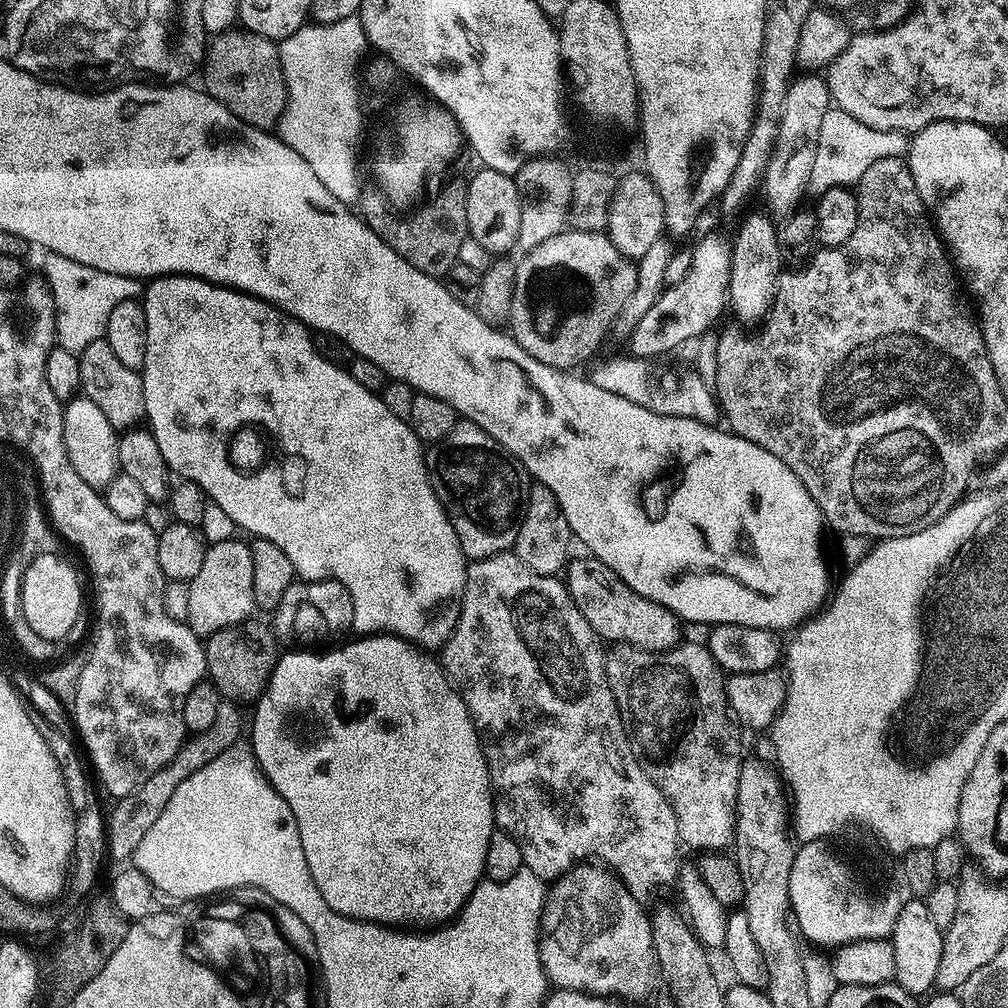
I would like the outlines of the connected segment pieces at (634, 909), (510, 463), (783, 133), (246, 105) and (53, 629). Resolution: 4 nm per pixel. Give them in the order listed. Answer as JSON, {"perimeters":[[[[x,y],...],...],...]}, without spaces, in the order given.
{"perimeters":[[[[573,866],[564,873],[557,876],[554,883],[547,889],[544,897],[544,907],[540,911],[540,924],[538,927],[538,941],[540,943],[540,962],[544,967],[544,974],[548,977],[549,985],[560,990],[569,992],[586,992],[590,996],[602,996],[605,998],[619,998],[621,1001],[644,1000],[648,995],[651,997],[657,991],[660,978],[660,967],[656,961],[654,950],[654,938],[652,937],[652,922],[649,913],[644,913],[644,908],[639,904],[637,893],[631,892],[619,875],[607,866],[596,866],[600,868],[580,868],[584,866]]],[[[461,419],[446,438],[427,449],[426,463],[434,494],[446,510],[460,549],[469,561],[497,556],[515,545],[530,487],[530,477],[520,461],[494,442],[486,430]]],[[[820,74],[797,75],[786,90],[776,143],[772,145],[762,173],[764,200],[768,203],[766,212],[773,221],[790,218],[801,207],[800,199],[808,192],[814,154],[818,154],[818,133],[822,130],[822,118],[826,118],[831,104],[827,79]]],[[[233,26],[227,32],[217,32],[207,45],[202,61],[203,72],[204,91],[222,102],[226,110],[255,128],[275,129],[284,103],[288,100],[277,41],[267,40],[262,34],[254,34],[243,26]]],[[[42,554],[34,558],[21,580],[18,605],[22,617],[35,633],[62,642],[72,632],[80,616],[80,576],[60,554]]]]}

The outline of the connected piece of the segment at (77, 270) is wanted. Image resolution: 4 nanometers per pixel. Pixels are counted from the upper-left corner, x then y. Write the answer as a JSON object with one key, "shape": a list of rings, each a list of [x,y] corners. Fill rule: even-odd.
{"shape":[[[53,252],[47,253],[43,258],[42,276],[48,289],[52,291],[56,307],[56,344],[62,350],[77,354],[86,350],[90,342],[103,337],[114,306],[118,306],[118,302],[123,300],[135,300],[141,295],[142,284],[137,277],[98,270],[94,266],[82,266],[82,262],[62,258],[62,254]]]}

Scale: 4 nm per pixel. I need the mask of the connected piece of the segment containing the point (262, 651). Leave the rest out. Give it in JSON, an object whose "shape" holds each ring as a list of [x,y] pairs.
{"shape":[[[249,618],[235,624],[226,626],[207,637],[204,644],[206,654],[207,679],[219,690],[225,701],[237,706],[255,705],[260,695],[268,689],[272,672],[276,668],[278,659],[278,641],[276,635],[267,623],[257,618]]]}

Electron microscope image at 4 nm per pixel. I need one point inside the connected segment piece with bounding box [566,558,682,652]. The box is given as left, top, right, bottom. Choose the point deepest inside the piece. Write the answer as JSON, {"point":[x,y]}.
{"point":[615,612]}

